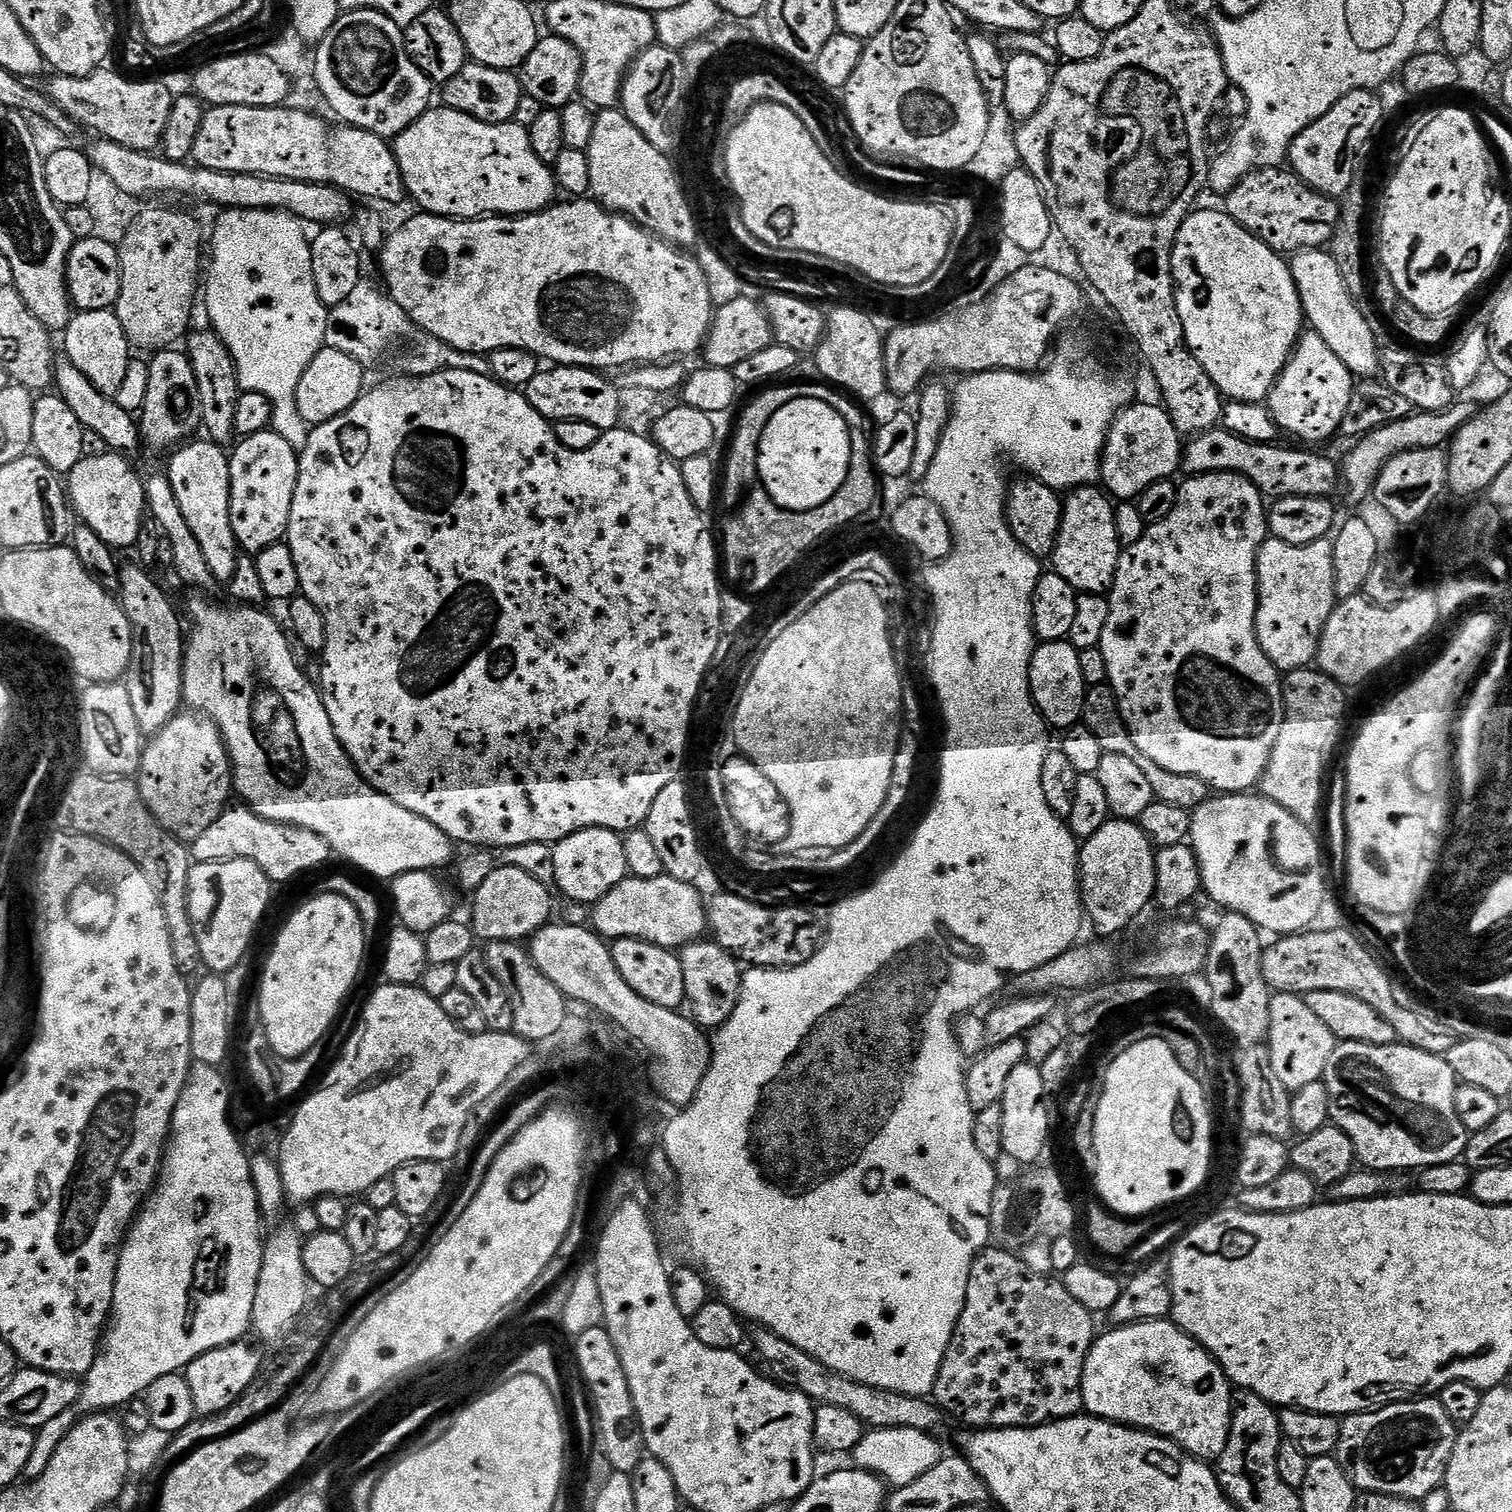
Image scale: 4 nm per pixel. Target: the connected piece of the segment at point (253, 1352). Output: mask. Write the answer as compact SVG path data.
M252 1338L235 1340L233 1344L215 1348L194 1358L194 1362L190 1362L183 1369L182 1374L190 1384L190 1395L194 1398L194 1406L201 1417L218 1414L238 1402L242 1390L246 1390L246 1386L254 1382L254 1378L266 1363L266 1356L260 1353L259 1346L261 1347Z

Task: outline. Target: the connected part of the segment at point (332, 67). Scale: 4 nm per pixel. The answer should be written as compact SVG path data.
M373 9L345 11L315 45L314 52L314 83L345 125L395 138L433 103L433 81L408 57L402 29L384 13Z

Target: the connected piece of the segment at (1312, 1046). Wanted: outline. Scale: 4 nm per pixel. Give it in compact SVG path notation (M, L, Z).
M1278 992L1269 999L1268 1005L1270 1014L1266 1047L1278 1082L1282 1082L1289 1093L1294 1093L1302 1090L1302 1086L1310 1086L1310 1082L1323 1080L1326 1061L1330 1059L1330 1054L1334 1054L1338 1043L1335 1034L1310 1011L1302 996Z

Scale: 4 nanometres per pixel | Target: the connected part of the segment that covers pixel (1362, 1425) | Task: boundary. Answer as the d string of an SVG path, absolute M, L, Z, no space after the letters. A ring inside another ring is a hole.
M1439 1399L1402 1400L1398 1404L1385 1404L1382 1408L1374 1408L1371 1412L1357 1412L1354 1416L1343 1417L1334 1455L1350 1482L1361 1493L1377 1492L1403 1500L1423 1502L1426 1494L1444 1483L1444 1468L1454 1450L1457 1431L1457 1425L1442 1410Z

